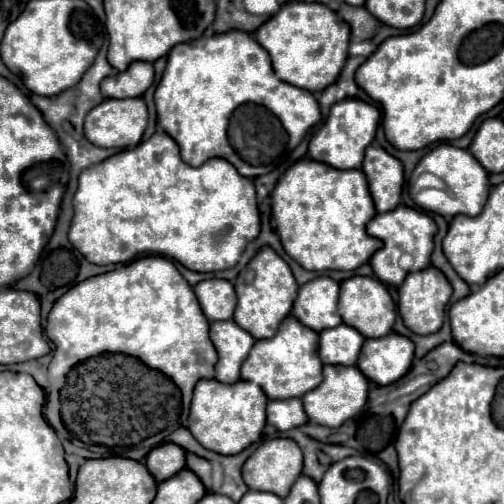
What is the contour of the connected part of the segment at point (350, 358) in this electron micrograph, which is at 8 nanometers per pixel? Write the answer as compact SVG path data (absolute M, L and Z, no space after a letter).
M353 326L327 328L319 334L319 356L323 364L355 364L363 340Z

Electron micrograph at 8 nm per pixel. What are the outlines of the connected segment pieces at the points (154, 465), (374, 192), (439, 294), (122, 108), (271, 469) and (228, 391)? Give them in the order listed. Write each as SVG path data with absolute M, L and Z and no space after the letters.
M173 442L161 444L147 454L145 464L147 464L149 472L155 476L155 480L163 482L163 480L175 476L175 472L185 468L185 450Z
M371 144L365 152L363 172L369 180L369 192L377 212L389 212L399 206L403 190L403 164L381 146Z
M429 266L425 270L407 274L405 282L398 289L398 297L397 311L398 314L401 314L405 326L415 334L433 334L443 324L445 308L447 308L447 302L451 298L451 284L439 268Z
M123 98L123 100L103 100L85 116L85 136L91 144L101 148L127 148L137 146L147 128L147 106L141 98Z
M291 438L263 442L243 464L243 480L251 490L273 492L285 498L303 470L301 448Z
M199 380L195 386L187 428L207 450L217 454L239 454L261 438L265 428L265 406L267 396L253 382L239 380L235 384L223 384L219 380Z

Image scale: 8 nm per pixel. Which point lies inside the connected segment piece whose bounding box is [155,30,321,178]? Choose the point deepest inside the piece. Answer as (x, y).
(205, 80)

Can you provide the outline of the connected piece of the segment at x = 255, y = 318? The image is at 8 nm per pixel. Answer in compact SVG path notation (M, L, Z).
M263 246L251 258L251 262L239 272L239 276L235 280L237 308L235 308L233 320L241 328L247 328L247 332L251 332L251 336L255 336L255 340L273 336L275 328L279 326L283 316L291 314L291 304L297 296L297 290L299 290L299 286L293 278L289 264L271 246Z

